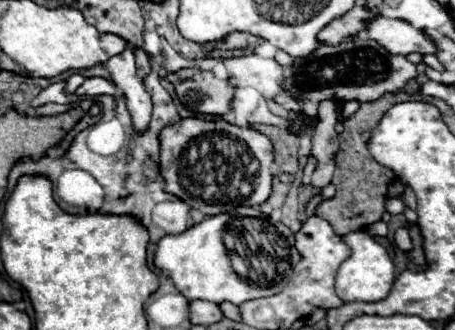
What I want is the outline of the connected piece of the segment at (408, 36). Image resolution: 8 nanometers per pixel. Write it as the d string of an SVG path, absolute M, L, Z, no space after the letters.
M375 17L367 25L367 31L369 31L369 37L375 39L381 47L385 47L391 55L409 55L409 53L435 55L437 51L435 43L427 33L411 27L403 19Z

